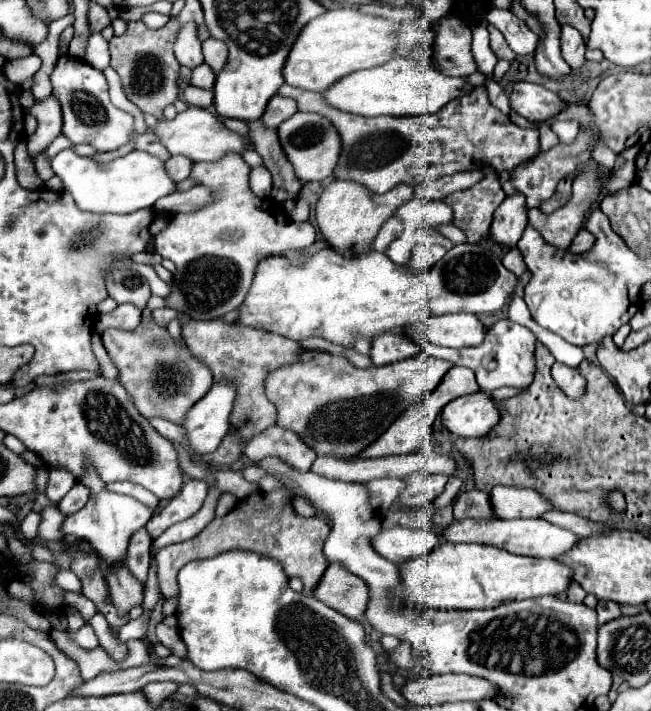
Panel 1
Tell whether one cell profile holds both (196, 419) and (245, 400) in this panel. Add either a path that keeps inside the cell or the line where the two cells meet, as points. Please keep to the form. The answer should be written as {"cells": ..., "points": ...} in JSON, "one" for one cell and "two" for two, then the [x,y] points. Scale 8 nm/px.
{"cells":"two","points":[[202,456],[216,451],[224,437],[228,434],[234,401],[237,395],[237,387],[232,380],[215,382]]}

